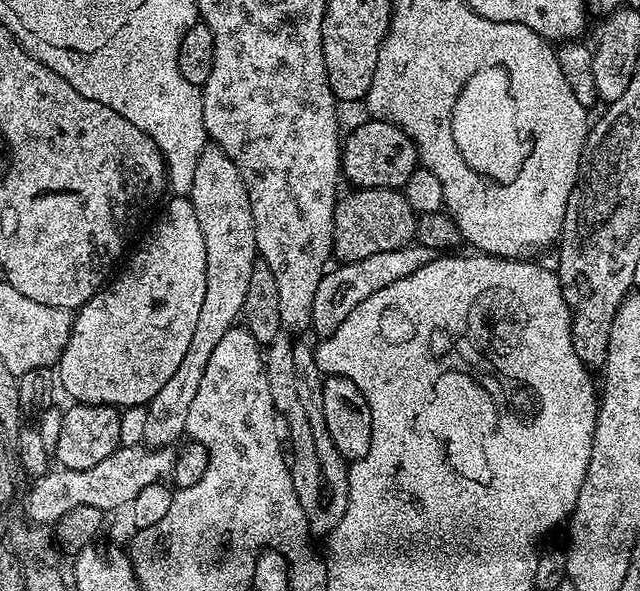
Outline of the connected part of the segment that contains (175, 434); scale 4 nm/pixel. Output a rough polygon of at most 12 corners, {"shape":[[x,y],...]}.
{"shape":[[220,145],[188,194],[204,234],[200,318],[176,374],[145,405],[142,444],[183,439],[220,338],[259,263],[252,202]]}

